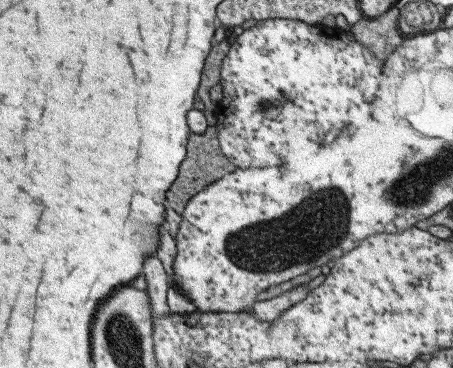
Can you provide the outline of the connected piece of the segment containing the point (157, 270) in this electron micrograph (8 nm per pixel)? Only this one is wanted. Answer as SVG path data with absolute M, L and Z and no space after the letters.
M152 257L144 263L144 276L148 288L146 292L151 297L152 312L157 318L170 313L167 303L167 292L172 285L162 261L158 257Z

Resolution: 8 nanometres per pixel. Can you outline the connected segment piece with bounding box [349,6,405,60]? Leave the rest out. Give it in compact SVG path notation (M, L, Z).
M398 6L383 16L360 20L349 32L356 41L371 49L380 60L386 60L402 44L402 38L405 37L397 26L399 15Z

